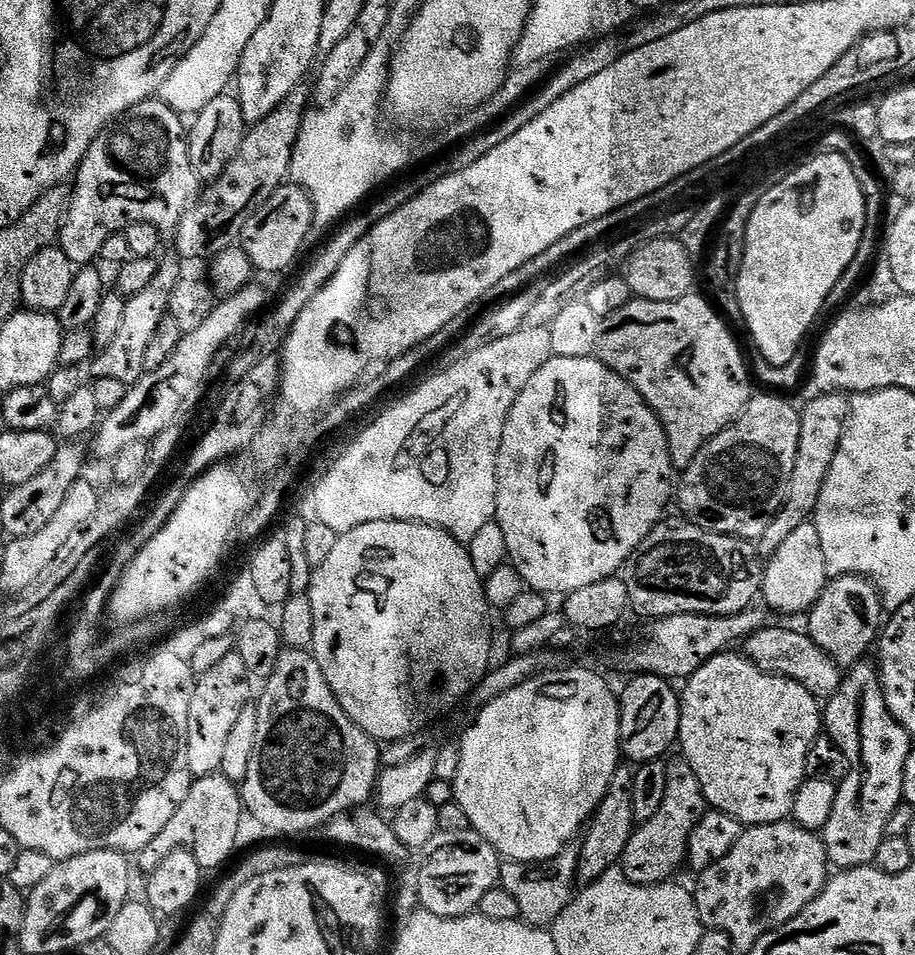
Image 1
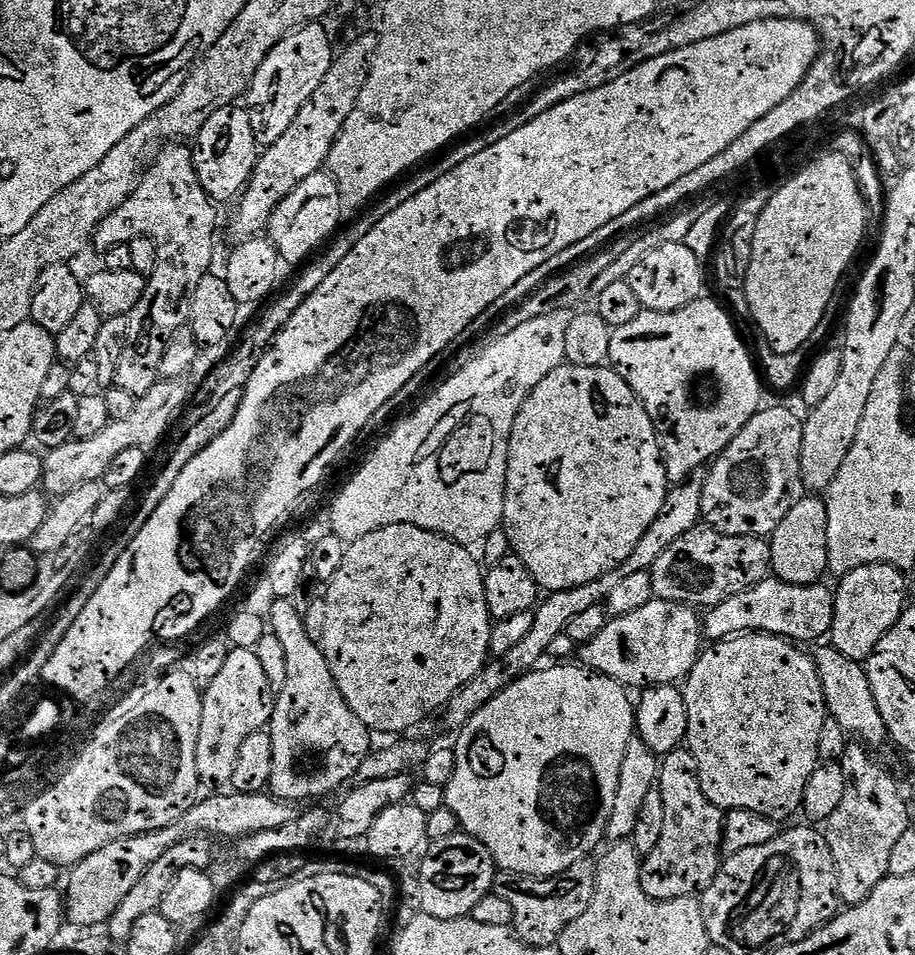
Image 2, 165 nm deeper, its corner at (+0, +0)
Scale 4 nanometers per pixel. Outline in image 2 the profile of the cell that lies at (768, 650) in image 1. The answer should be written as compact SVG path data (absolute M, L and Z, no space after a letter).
M831 646L820 648L814 652L816 669L820 671L822 690L826 698L829 717L840 728L845 728L852 736L860 739L861 745L877 750L889 743L886 722L882 722L882 714L874 702L874 690L870 690L868 669L859 660L846 658L838 649Z

